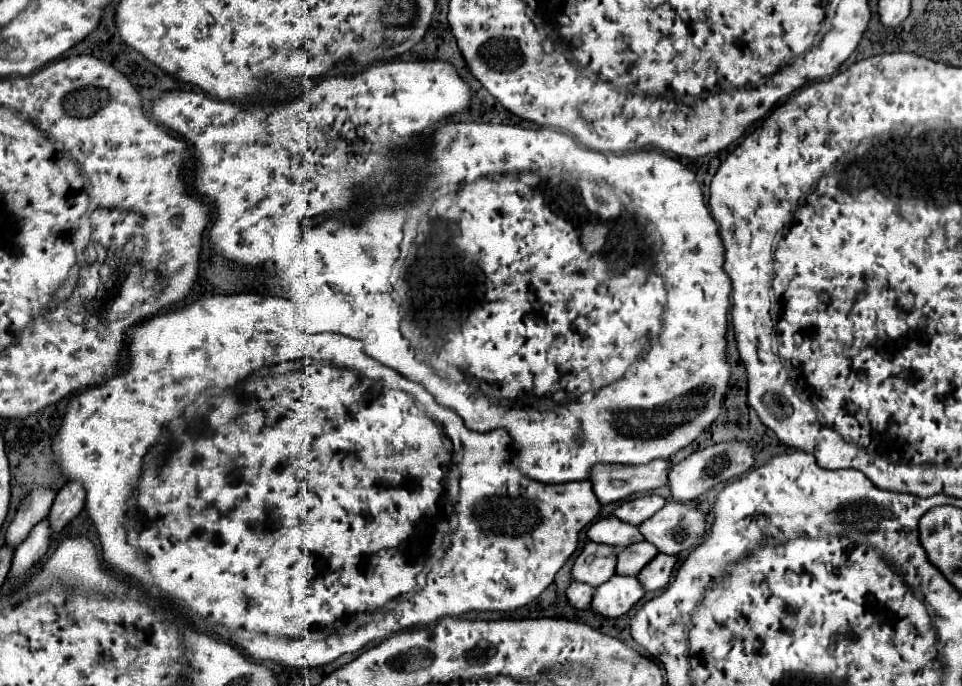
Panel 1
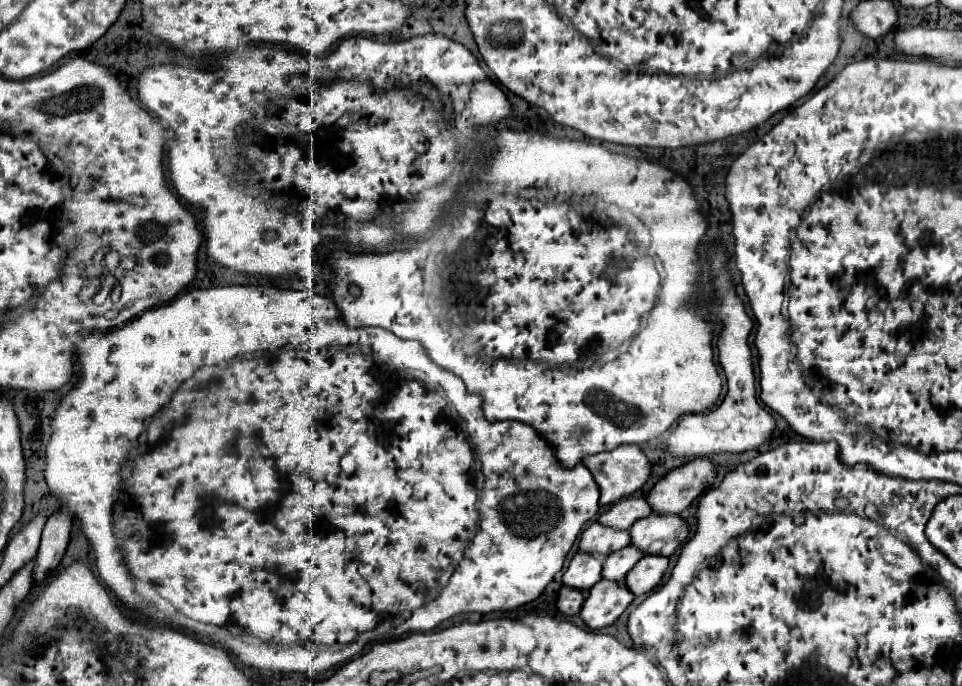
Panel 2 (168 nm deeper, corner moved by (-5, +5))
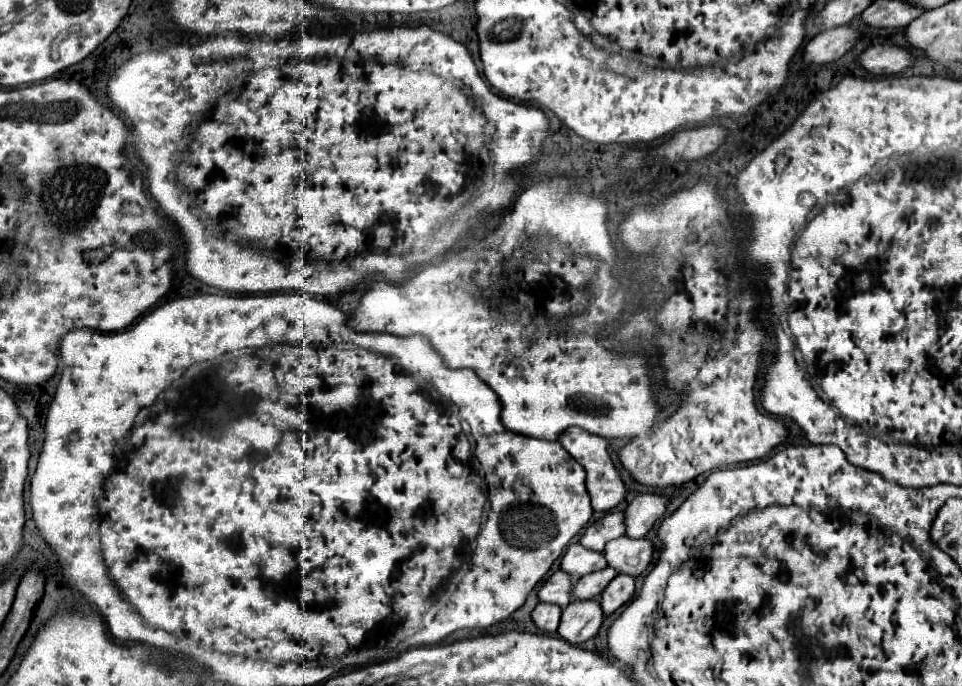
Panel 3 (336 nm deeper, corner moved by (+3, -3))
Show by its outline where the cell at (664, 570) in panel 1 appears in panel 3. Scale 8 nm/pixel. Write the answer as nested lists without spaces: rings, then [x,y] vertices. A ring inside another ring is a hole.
[[[617,574],[617,576],[609,582],[609,586],[601,592],[599,604],[601,604],[603,614],[609,616],[609,614],[613,614],[619,606],[627,604],[627,602],[631,600],[633,592],[635,592],[635,578],[625,576],[625,574]]]

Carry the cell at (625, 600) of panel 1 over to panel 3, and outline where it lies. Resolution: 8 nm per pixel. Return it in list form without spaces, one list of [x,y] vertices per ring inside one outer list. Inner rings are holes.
[[[597,600],[571,602],[563,614],[557,628],[559,636],[571,644],[583,644],[593,638],[603,622],[603,610]]]

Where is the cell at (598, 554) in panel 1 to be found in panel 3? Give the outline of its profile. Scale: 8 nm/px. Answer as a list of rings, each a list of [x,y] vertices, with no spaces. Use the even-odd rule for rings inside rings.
[[[557,570],[539,588],[539,592],[537,592],[539,602],[549,602],[549,604],[557,604],[557,606],[565,608],[571,602],[571,586],[573,586],[573,582],[571,582],[569,574]]]

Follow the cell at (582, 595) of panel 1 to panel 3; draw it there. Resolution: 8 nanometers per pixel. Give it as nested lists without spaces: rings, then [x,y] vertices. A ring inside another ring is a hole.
[[[539,602],[535,606],[535,610],[531,612],[531,620],[535,622],[535,626],[543,632],[557,632],[557,626],[559,626],[559,618],[561,616],[561,608],[559,606],[553,606],[553,604],[543,604]]]

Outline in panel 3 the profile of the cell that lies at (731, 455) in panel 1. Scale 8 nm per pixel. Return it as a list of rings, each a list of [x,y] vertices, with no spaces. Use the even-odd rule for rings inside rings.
[[[639,494],[625,508],[625,536],[643,538],[655,524],[659,516],[663,516],[667,504],[667,496],[659,494]]]

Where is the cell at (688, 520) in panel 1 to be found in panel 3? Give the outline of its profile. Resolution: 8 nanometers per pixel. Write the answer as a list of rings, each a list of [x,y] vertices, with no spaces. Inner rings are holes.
[[[621,536],[605,546],[603,556],[607,560],[607,566],[611,566],[617,574],[639,576],[651,564],[653,552],[655,552],[653,542],[645,538],[629,540],[627,536]]]

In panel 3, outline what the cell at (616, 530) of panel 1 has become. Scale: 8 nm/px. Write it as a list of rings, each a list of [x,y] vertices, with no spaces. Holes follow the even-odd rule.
[[[577,542],[569,546],[569,550],[565,552],[565,556],[561,560],[561,570],[567,572],[573,578],[573,582],[585,574],[603,570],[605,566],[607,564],[605,564],[605,558],[601,552],[589,552],[587,548],[581,548],[581,544],[577,544]]]

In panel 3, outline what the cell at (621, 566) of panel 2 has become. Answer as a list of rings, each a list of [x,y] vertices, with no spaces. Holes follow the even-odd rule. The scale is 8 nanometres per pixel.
[[[605,568],[601,572],[593,572],[589,576],[579,578],[571,588],[571,600],[595,600],[599,598],[599,592],[605,590],[605,586],[615,578],[613,568]]]

